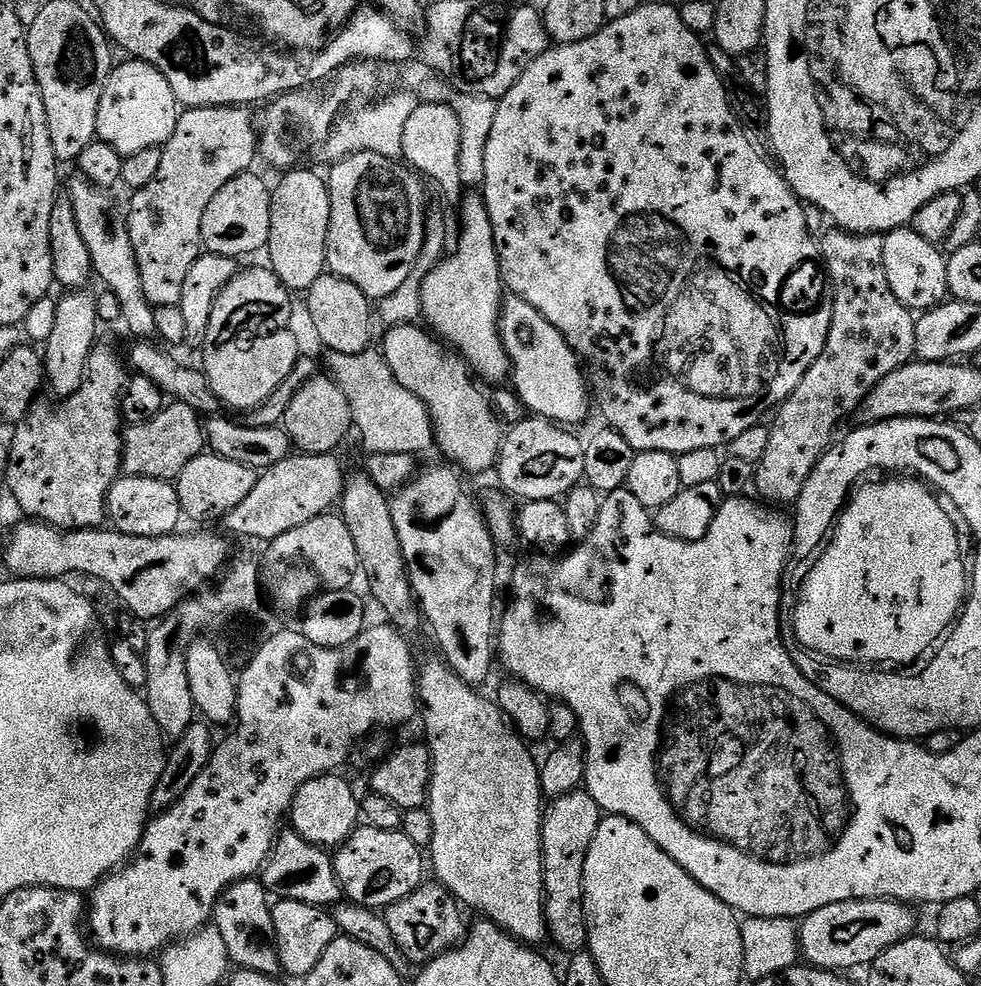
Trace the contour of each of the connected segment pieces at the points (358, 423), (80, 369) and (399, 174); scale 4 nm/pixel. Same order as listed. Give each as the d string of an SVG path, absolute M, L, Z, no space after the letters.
M379 351L332 354L332 368L336 368L336 373L331 375L331 379L346 394L355 431L360 431L369 453L414 456L433 447L432 416L427 406L396 381Z
M72 290L64 297L59 297L56 309L58 310L58 319L54 321L54 330L50 333L50 338L47 344L43 345L42 355L44 360L44 375L46 384L49 388L52 387L52 392L56 398L67 398L74 395L82 386L84 381L84 369L88 366L88 359L92 353L92 349L97 347L96 328L98 329L98 321L96 318L96 296L90 294L87 296L87 291Z
M355 152L353 156L346 156L342 160L335 161L331 166L333 167L332 173L327 173L326 176L328 193L330 194L327 271L331 275L341 276L342 279L350 281L354 286L358 286L358 290L362 290L362 294L368 297L369 301L382 301L388 295L394 294L396 290L401 289L402 282L406 281L406 278L410 278L412 273L416 271L416 263L418 262L419 254L423 246L424 220L427 218L428 207L430 205L428 192L424 189L425 181L422 179L420 173L409 168L407 163L401 162L400 160L391 160L377 152Z

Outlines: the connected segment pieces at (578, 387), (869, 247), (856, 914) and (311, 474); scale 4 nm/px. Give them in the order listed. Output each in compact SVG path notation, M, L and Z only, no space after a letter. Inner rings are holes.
M519 298L503 301L500 310L500 337L508 355L510 384L533 417L550 420L557 426L580 424L588 416L590 389L576 352L530 302Z
M839 226L831 230L818 240L832 286L830 334L814 366L806 370L802 382L775 409L766 450L756 465L755 495L772 506L795 505L802 486L806 486L806 478L810 478L814 466L828 451L832 431L859 409L866 394L886 374L894 374L894 370L913 363L916 356L917 317L890 290L882 258L884 236L858 236Z
M847 900L834 906L822 906L799 921L800 956L811 967L845 970L859 964L871 966L890 946L902 942L917 931L916 916L907 904L896 900Z
M290 454L274 467L265 469L256 479L256 484L245 501L224 517L226 529L231 535L248 536L263 542L280 537L287 530L296 529L315 517L327 513L339 501L344 491L344 472L338 456Z

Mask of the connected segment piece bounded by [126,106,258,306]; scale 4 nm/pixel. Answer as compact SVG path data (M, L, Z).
M247 107L238 108L189 108L183 113L178 122L178 126L174 130L174 134L169 138L168 143L162 148L162 166L158 166L158 174L154 174L154 182L150 182L150 186L135 189L132 200L132 209L126 212L128 222L128 233L130 234L130 242L134 246L134 254L136 261L140 267L140 277L142 278L142 290L146 294L148 303L153 306L170 306L171 304L179 305L182 298L182 282L186 282L186 274L190 271L190 266L194 266L194 262L202 254L202 241L200 238L200 227L202 226L202 214L206 214L206 206L210 206L210 202L214 198L214 194L218 194L218 190L222 190L222 186L226 186L226 182L230 182L234 177L242 175L243 172L249 171L253 167L252 163L258 160L258 124L251 116Z

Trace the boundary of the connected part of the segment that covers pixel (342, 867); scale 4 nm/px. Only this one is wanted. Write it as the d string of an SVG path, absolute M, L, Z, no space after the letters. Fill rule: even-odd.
M357 826L335 849L334 863L341 893L353 904L377 910L389 908L394 902L406 898L426 880L425 853L399 830L391 832Z

